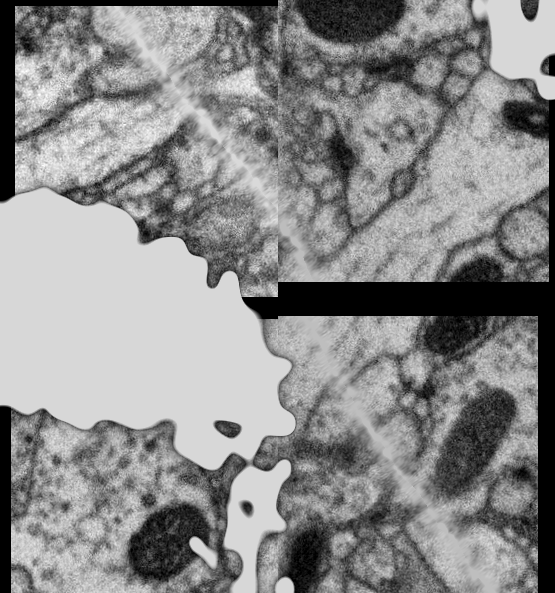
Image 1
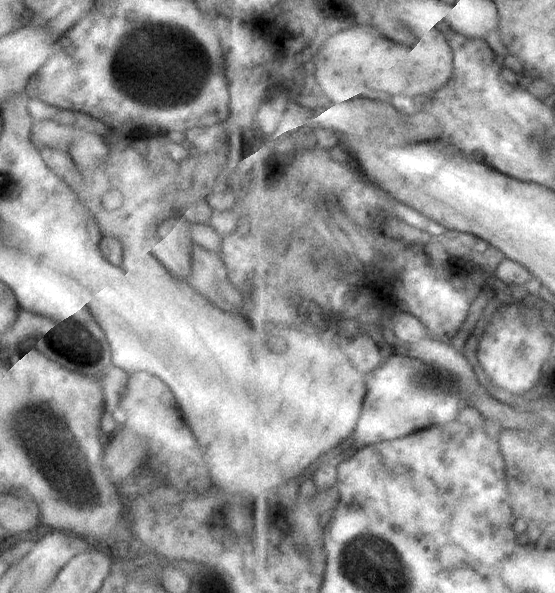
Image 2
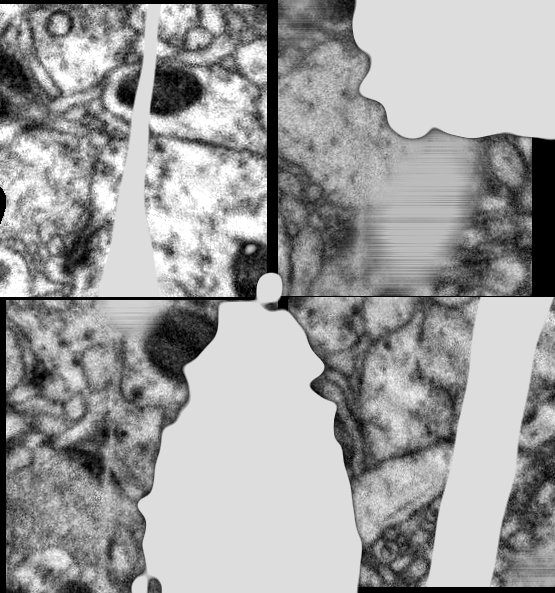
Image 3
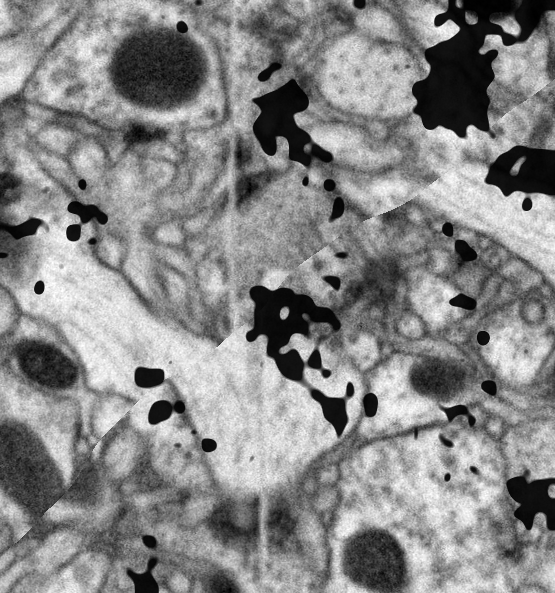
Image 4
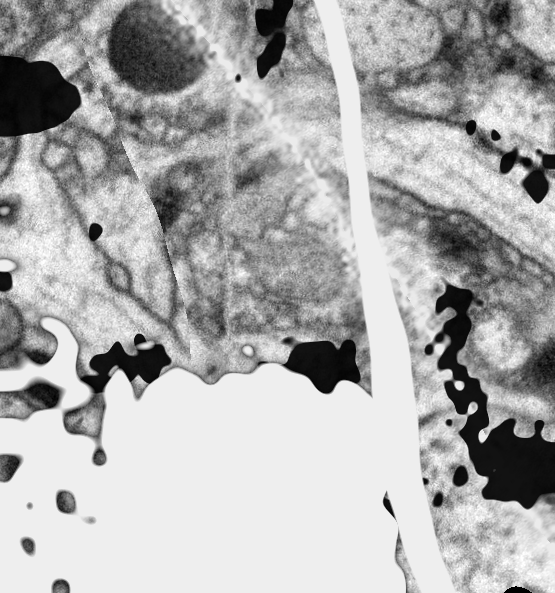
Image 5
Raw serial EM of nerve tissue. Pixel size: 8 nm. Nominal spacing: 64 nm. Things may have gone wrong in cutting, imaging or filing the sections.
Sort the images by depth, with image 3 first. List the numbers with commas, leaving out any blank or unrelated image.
3, 4, 2, 1, 5

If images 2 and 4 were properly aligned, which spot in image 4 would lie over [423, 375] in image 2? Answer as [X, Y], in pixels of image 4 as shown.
[425, 372]

